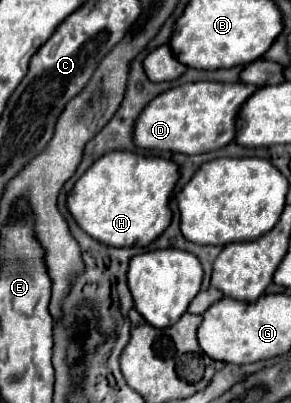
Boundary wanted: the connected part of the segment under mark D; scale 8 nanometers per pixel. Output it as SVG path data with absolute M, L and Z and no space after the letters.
M197 81L177 85L147 103L145 111L141 111L135 121L133 141L137 147L147 151L169 151L183 155L197 155L219 149L233 141L233 125L241 103L255 91L257 87L243 83Z

